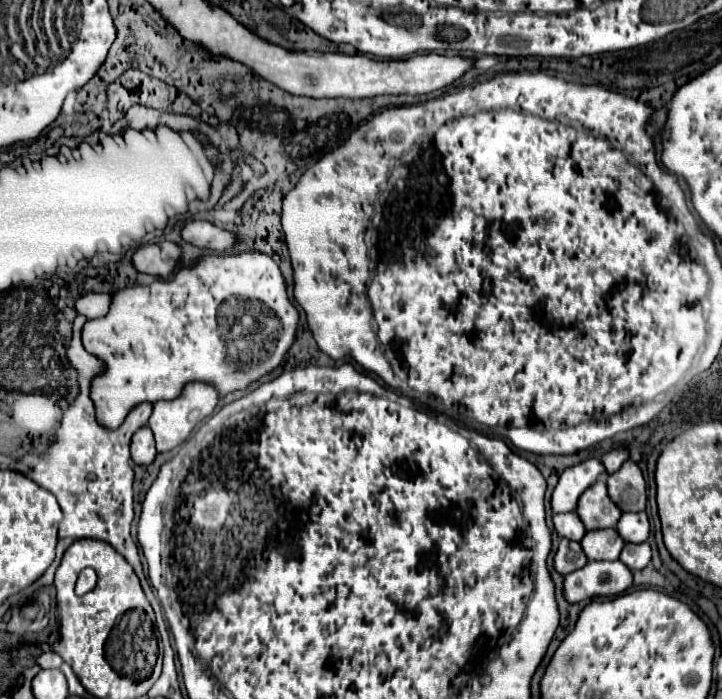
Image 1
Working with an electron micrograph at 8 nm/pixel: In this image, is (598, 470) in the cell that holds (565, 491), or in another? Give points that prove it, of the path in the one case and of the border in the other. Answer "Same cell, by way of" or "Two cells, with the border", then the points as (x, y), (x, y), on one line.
Same cell, by way of (570, 488)

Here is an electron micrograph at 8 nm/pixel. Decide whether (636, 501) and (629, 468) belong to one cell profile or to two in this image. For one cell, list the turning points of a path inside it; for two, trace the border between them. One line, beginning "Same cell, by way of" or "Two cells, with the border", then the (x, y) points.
Same cell, by way of (626, 487)

